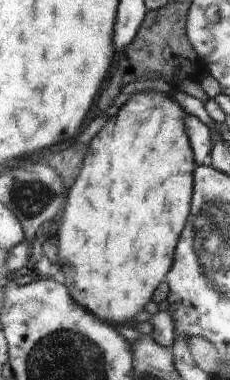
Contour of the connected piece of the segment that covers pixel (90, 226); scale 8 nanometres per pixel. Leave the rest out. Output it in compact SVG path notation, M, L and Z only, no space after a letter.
M148 90L132 95L121 106L121 110L118 110L113 118L109 118L103 124L99 134L95 134L93 140L90 140L79 176L74 180L65 196L62 219L57 231L59 238L57 264L65 276L65 285L69 288L70 296L84 309L113 327L135 322L134 316L143 311L146 304L151 302L151 295L155 292L155 288L169 274L174 264L175 247L177 247L183 227L190 216L190 202L194 192L193 168L195 168L195 162L193 162L194 152L191 152L192 144L186 128L187 113L178 102L175 102L173 94L169 96L167 93Z

